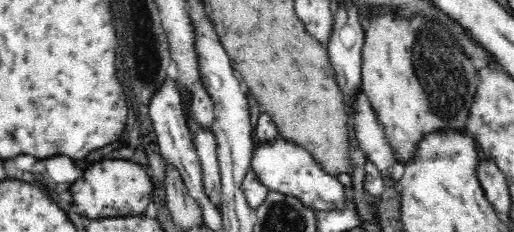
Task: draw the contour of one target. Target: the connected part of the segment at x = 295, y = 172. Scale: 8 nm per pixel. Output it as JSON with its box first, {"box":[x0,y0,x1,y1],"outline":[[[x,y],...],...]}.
{"box":[251,137,345,211],"outline":[[[275,137],[273,141],[259,142],[254,148],[251,169],[257,174],[260,182],[265,184],[270,191],[292,195],[303,205],[315,211],[331,211],[345,207],[345,187],[336,176],[328,174],[319,162],[304,148],[291,140]]]}

